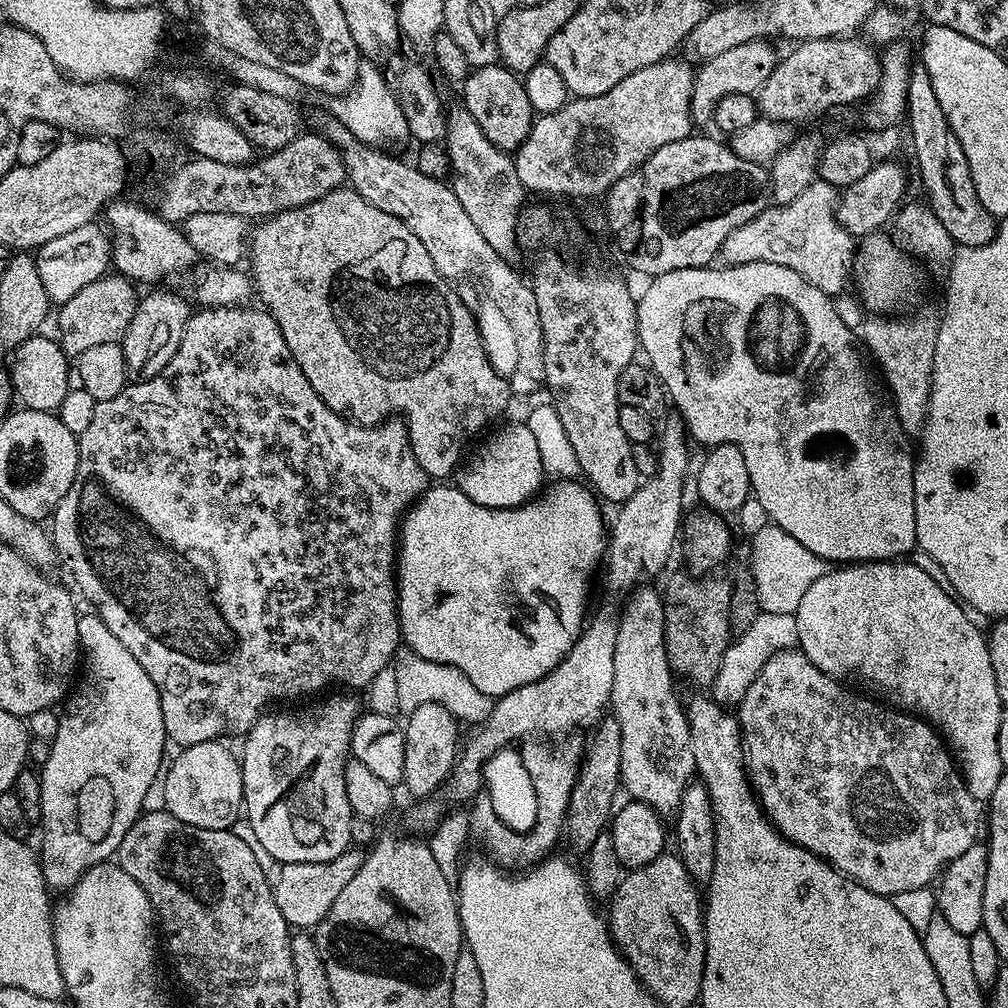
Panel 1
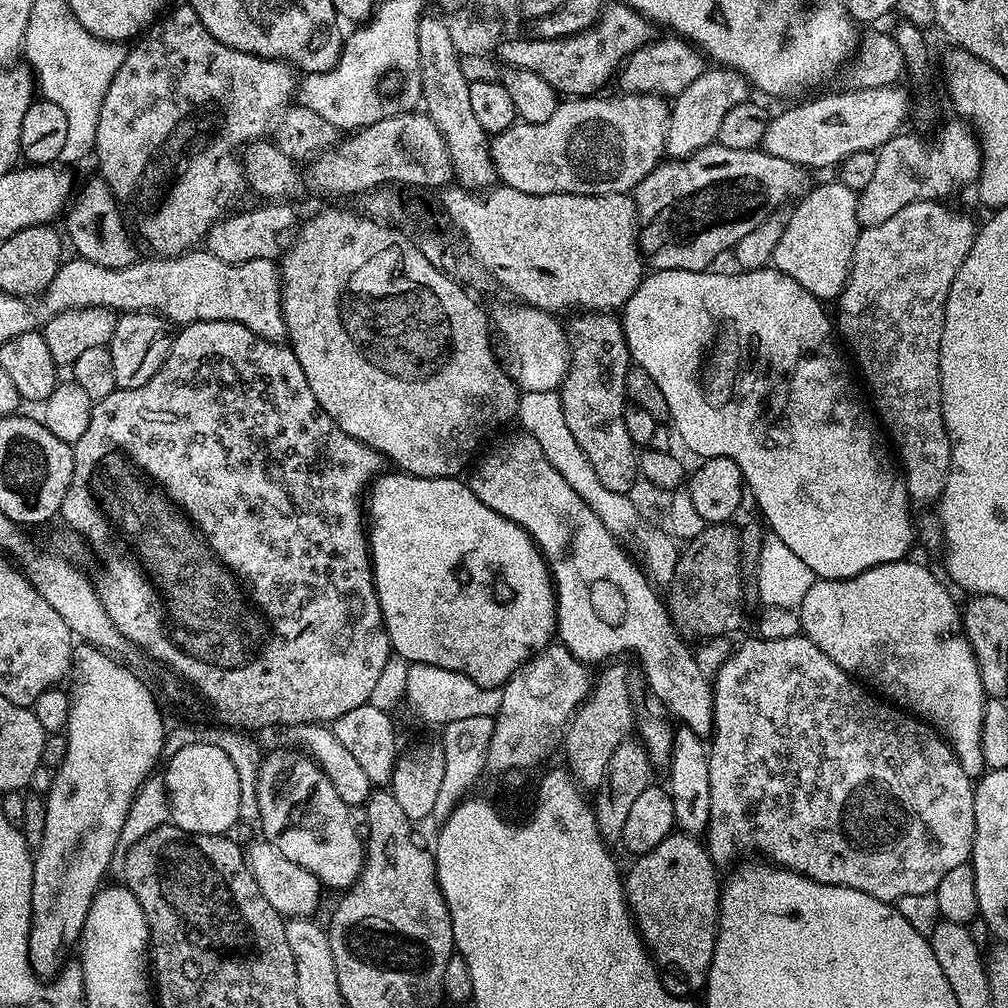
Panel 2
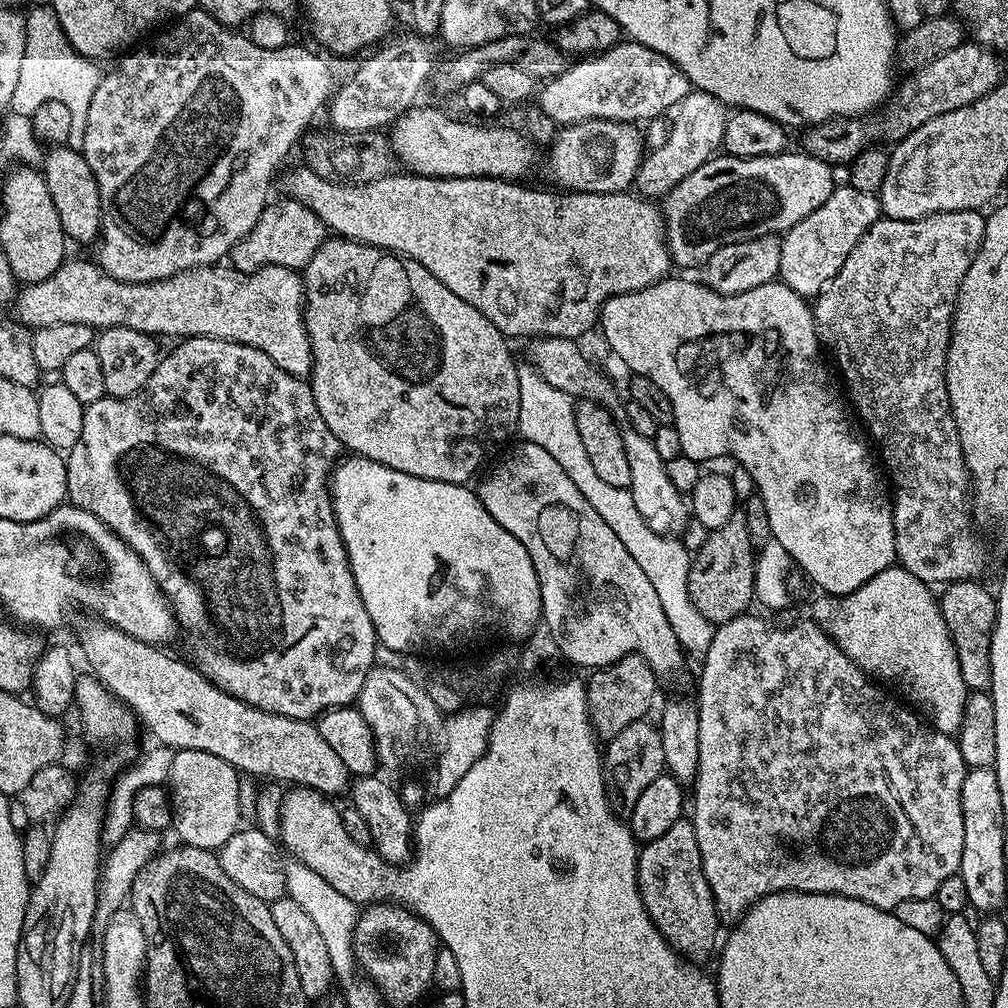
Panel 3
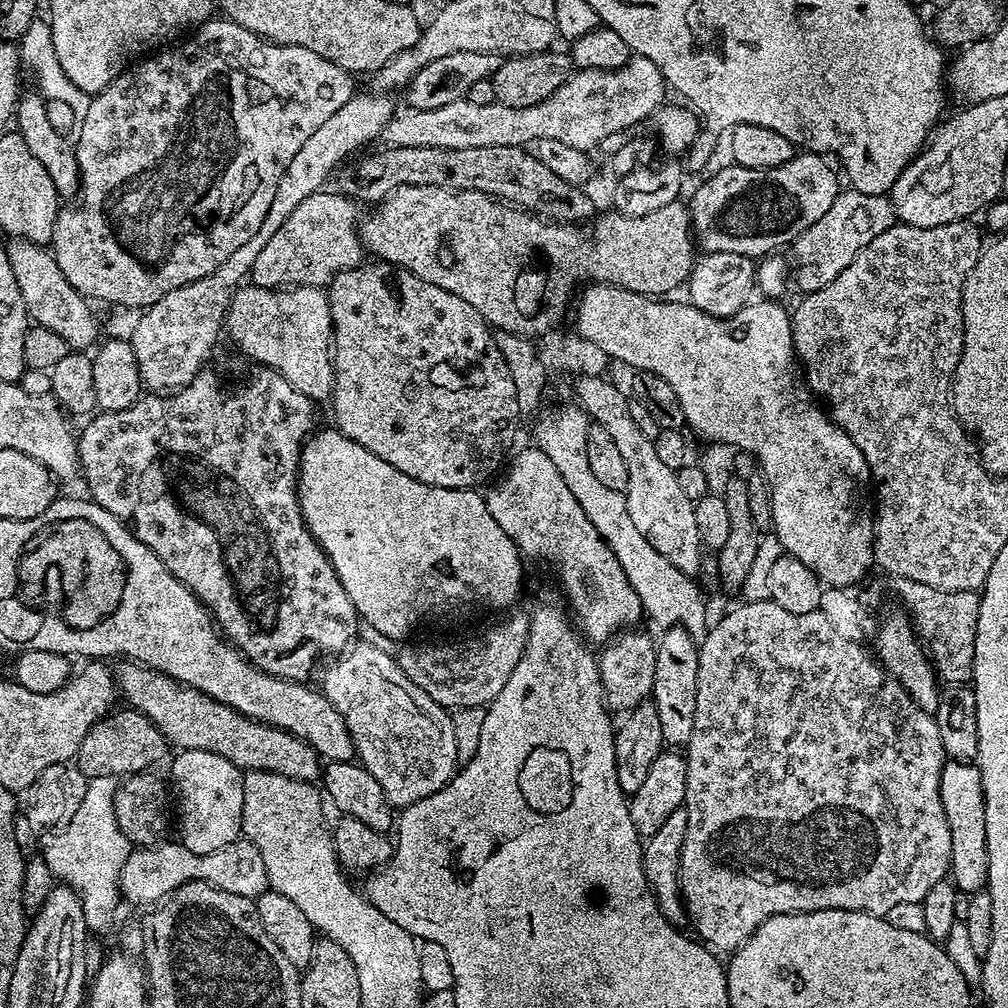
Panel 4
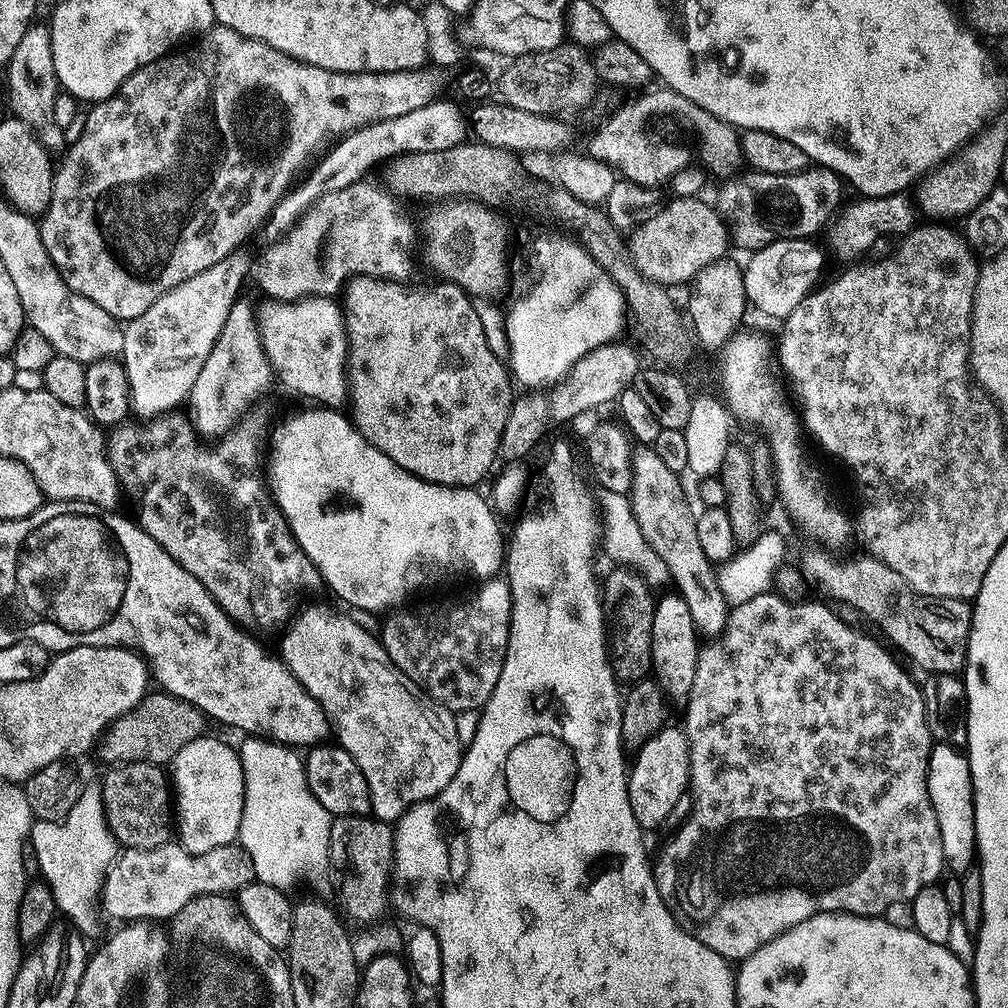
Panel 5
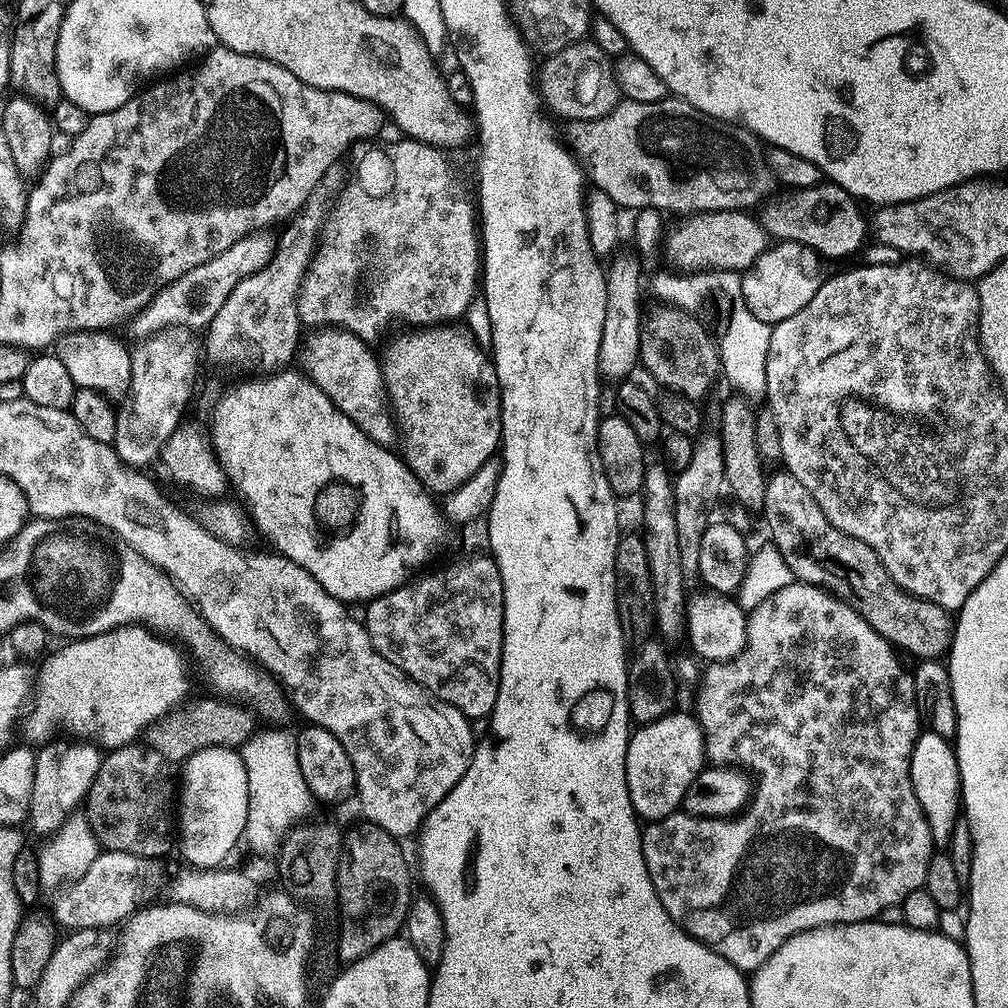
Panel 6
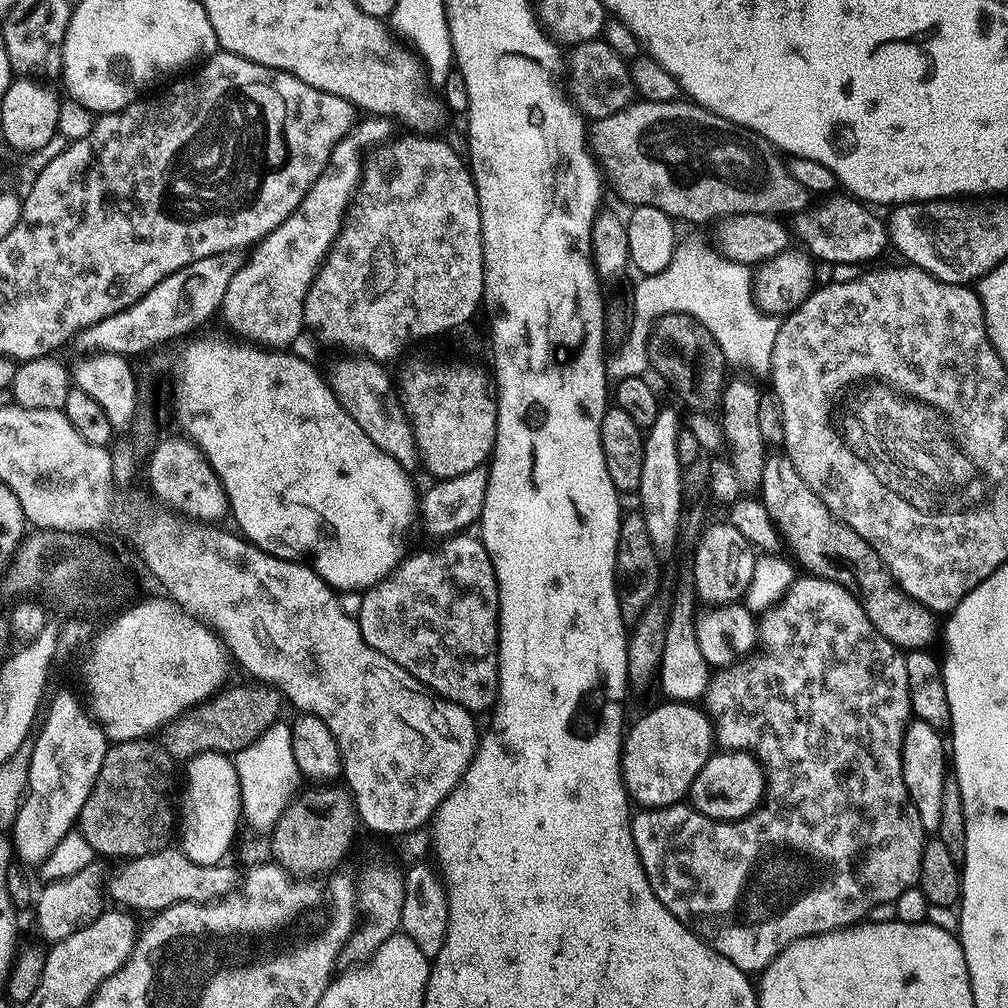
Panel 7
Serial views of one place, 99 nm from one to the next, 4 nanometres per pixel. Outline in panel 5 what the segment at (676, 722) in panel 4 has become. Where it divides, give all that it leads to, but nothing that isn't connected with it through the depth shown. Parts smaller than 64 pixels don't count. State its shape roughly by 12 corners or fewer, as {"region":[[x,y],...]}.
{"region":[[680,593],[661,595],[650,632],[651,675],[683,701],[702,640]]}

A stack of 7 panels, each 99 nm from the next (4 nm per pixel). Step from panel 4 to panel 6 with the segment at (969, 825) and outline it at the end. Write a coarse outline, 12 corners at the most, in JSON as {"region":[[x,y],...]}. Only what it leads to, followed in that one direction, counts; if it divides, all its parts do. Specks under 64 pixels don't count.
{"region":[[930,730],[912,751],[914,794],[932,839],[947,845],[962,816],[955,747]]}

